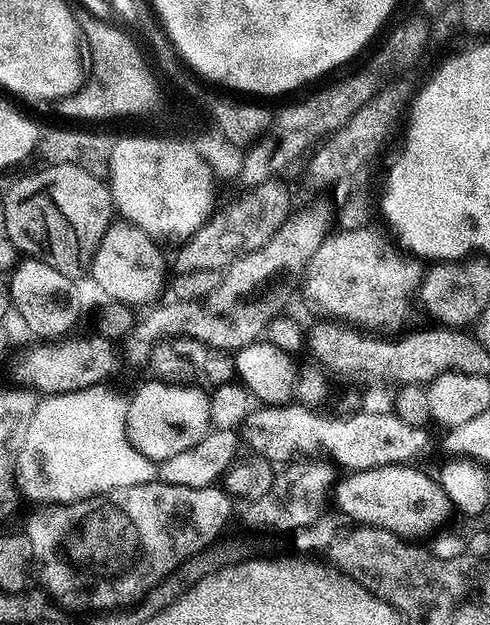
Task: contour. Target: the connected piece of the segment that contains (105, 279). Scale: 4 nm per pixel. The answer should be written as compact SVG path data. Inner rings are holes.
M114 222L106 230L106 234L102 238L102 242L98 242L98 250L92 259L92 271L90 276L98 282L101 293L109 301L116 301L131 306L139 306L138 304L151 305L156 295L163 288L166 288L166 280L164 284L164 256L160 253L161 245L157 243L153 237L147 236L142 229L136 224L127 222Z

